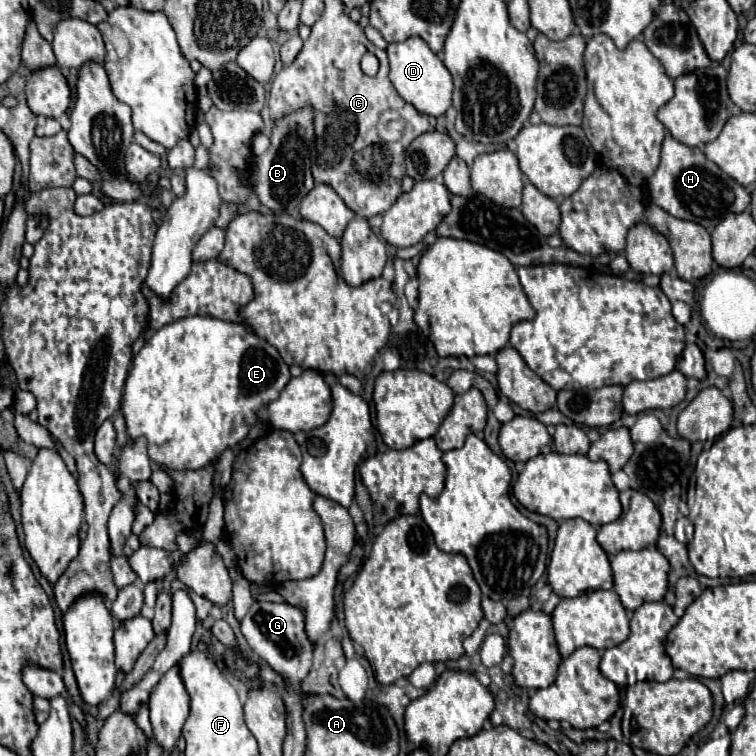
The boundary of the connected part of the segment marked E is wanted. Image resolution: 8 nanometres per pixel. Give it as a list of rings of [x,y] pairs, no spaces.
[[[184,317],[178,319],[174,323],[164,325],[162,329],[158,329],[148,341],[146,345],[140,349],[140,353],[134,357],[132,369],[128,373],[126,385],[124,385],[124,417],[126,417],[126,427],[128,427],[128,435],[130,439],[138,439],[138,437],[146,437],[148,439],[148,451],[150,451],[150,459],[158,465],[166,465],[170,469],[202,469],[206,463],[216,461],[224,449],[238,445],[248,431],[256,425],[258,421],[258,411],[262,407],[266,407],[270,401],[278,399],[280,391],[286,387],[286,383],[290,381],[290,371],[288,365],[284,363],[284,359],[280,357],[280,353],[276,351],[276,347],[272,347],[268,341],[260,339],[258,335],[254,335],[246,325],[242,323],[232,323],[232,321],[220,321],[216,317]]]

